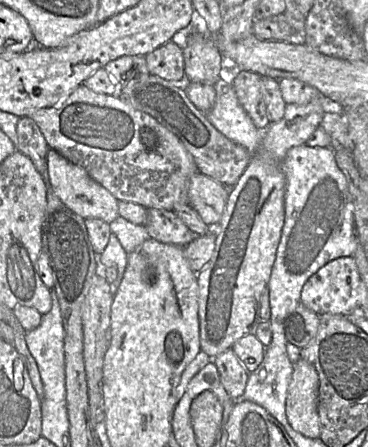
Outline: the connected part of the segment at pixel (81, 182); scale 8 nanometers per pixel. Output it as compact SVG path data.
M52 148L47 152L47 168L49 182L55 195L78 216L83 219L101 219L108 224L119 216L118 200L92 179L84 168L70 162Z

